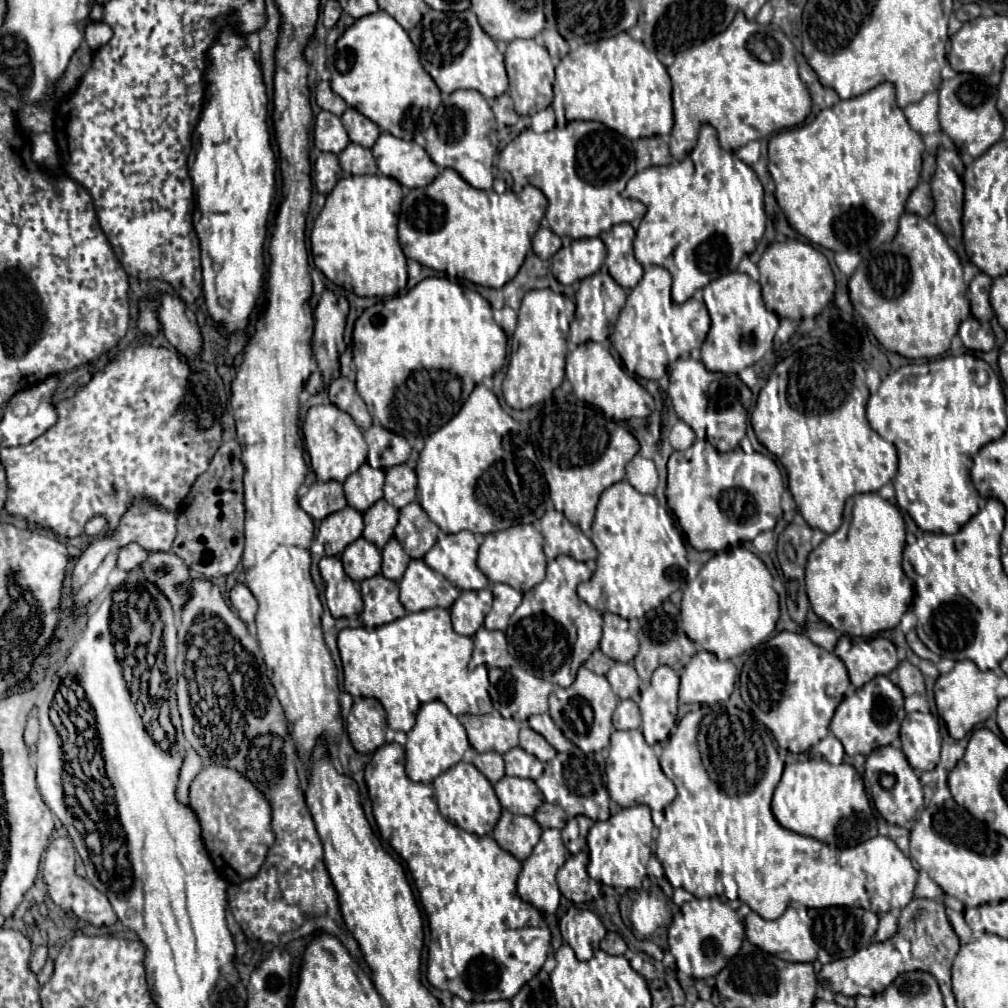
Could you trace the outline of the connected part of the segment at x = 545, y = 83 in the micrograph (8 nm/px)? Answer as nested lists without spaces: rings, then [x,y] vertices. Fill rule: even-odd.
[[[535,39],[511,41],[505,51],[505,67],[507,67],[507,75],[509,75],[507,93],[511,95],[511,99],[515,103],[515,111],[519,115],[533,115],[551,105],[555,73],[553,73],[551,57],[543,45],[539,45]]]

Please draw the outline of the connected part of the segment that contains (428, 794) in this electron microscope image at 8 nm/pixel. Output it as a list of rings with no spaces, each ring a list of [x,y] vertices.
[[[385,743],[373,753],[371,761],[365,767],[365,783],[373,803],[373,815],[379,825],[379,833],[405,859],[419,889],[421,905],[429,919],[429,983],[437,989],[451,991],[467,1003],[513,999],[519,989],[543,967],[551,941],[549,927],[545,925],[541,913],[521,901],[517,895],[515,883],[521,871],[521,861],[503,851],[493,837],[479,837],[449,823],[439,813],[433,787],[415,783],[407,777],[405,749],[399,743]]]

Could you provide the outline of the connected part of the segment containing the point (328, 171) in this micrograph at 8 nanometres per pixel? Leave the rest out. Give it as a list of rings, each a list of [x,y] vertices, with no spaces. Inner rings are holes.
[[[319,153],[315,167],[313,167],[313,181],[319,193],[327,195],[331,193],[331,189],[337,185],[337,181],[341,179],[341,165],[337,161],[337,155],[333,153]]]

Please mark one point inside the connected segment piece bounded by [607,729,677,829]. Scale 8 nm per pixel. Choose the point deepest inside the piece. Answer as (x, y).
(634, 777)

